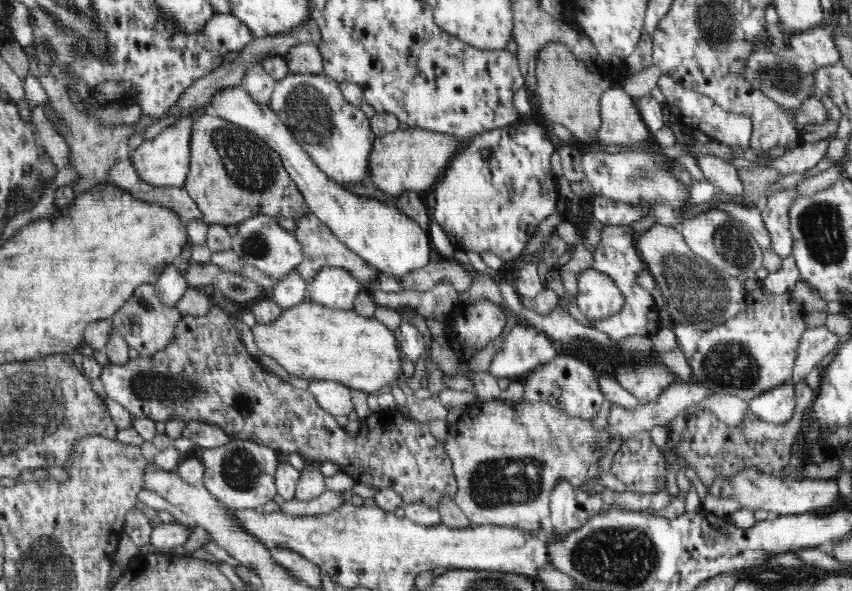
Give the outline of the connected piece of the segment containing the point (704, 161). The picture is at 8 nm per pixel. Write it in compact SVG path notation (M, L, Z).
M702 156L696 160L708 183L728 195L742 196L744 186L734 166L715 156Z

